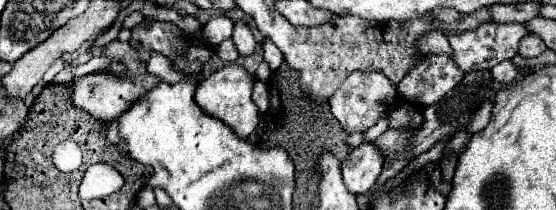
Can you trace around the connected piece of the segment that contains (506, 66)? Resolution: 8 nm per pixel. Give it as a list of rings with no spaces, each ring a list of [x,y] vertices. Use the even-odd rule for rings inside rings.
[[[503,61],[503,63],[495,65],[491,71],[493,71],[493,77],[503,85],[513,85],[517,81],[517,75],[519,75],[517,67],[511,61]]]

